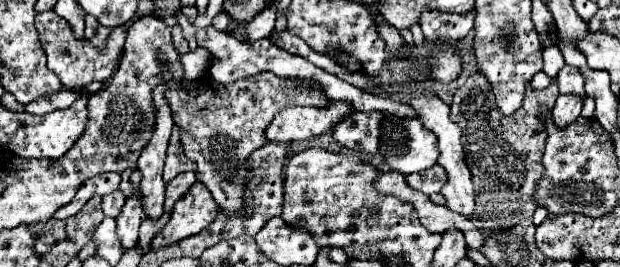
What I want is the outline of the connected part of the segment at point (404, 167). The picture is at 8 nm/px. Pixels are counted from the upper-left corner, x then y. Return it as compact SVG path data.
M383 112L379 156L391 170L401 172L403 176L415 174L431 168L437 162L437 138L433 138L433 134L429 134L429 130L425 130L417 118L397 118L391 112Z

